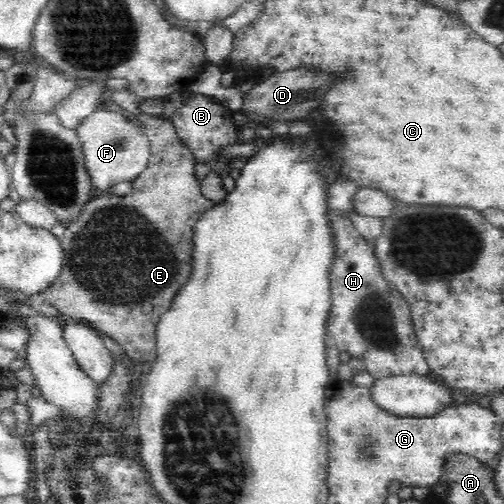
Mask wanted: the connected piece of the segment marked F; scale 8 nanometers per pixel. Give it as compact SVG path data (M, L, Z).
M97 108L80 124L77 136L86 159L86 168L97 193L110 193L113 186L120 182L133 183L148 168L151 161L149 138L124 115Z

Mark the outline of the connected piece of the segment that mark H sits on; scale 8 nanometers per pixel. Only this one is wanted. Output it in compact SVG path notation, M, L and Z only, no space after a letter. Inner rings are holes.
M340 211L329 212L330 224L335 234L334 268L331 278L331 311L328 317L327 336L338 350L347 350L352 357L364 361L365 370L375 379L398 375L430 375L430 367L423 355L410 316L410 307L406 299L400 298L398 291L390 288L384 279L375 255L375 246L370 246L358 233L352 220L343 217Z

